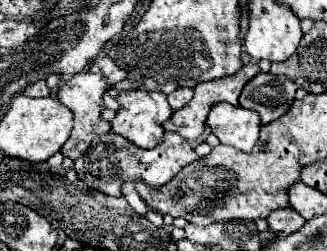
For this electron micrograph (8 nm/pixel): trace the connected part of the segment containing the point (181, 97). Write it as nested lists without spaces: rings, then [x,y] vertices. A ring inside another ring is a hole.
[[[177,89],[177,91],[173,91],[173,93],[167,95],[169,105],[171,105],[173,109],[181,109],[181,107],[185,107],[185,105],[189,103],[191,97],[193,97],[193,91],[191,91],[191,89]]]

